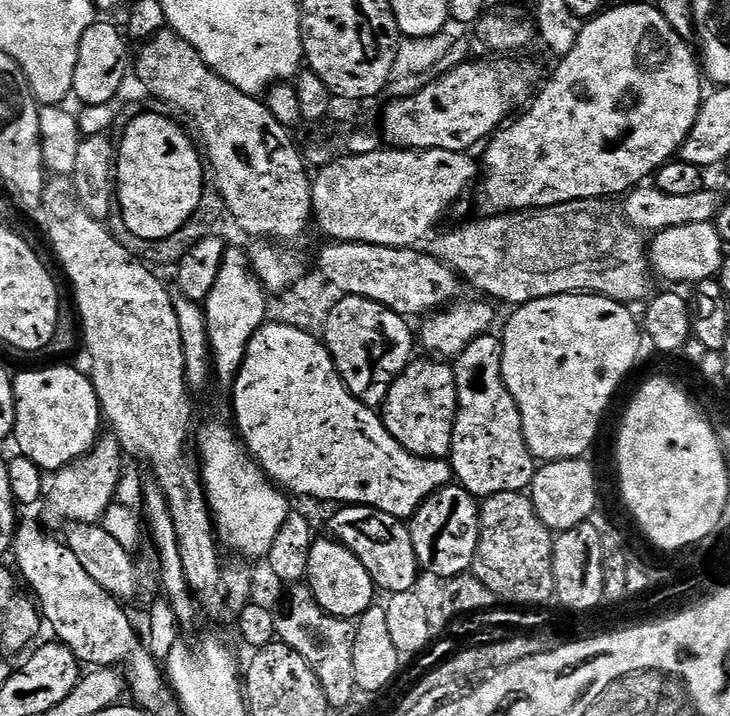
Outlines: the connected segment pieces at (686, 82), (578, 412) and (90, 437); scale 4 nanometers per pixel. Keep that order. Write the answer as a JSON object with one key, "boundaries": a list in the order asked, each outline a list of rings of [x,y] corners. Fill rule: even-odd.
{"boundaries":[[[[620,4],[617,8],[601,11],[591,17],[579,29],[577,42],[570,54],[566,54],[556,65],[556,73],[552,81],[535,93],[528,113],[521,120],[513,119],[507,126],[501,127],[487,141],[488,149],[484,152],[482,160],[482,180],[484,176],[484,204],[496,214],[503,214],[509,210],[531,210],[534,208],[549,208],[559,204],[569,204],[575,200],[598,200],[612,198],[608,196],[623,197],[633,188],[643,185],[644,180],[660,171],[661,166],[669,163],[677,155],[680,143],[692,132],[692,127],[700,120],[700,109],[706,95],[705,89],[700,89],[702,81],[702,68],[697,57],[688,49],[689,41],[678,35],[666,22],[666,18],[659,12],[657,5],[650,4]]],[[[591,294],[542,298],[513,312],[502,331],[502,378],[520,411],[526,446],[540,462],[583,457],[600,432],[600,419],[612,395],[640,356],[641,325],[632,317],[631,307]]],[[[44,368],[41,372],[15,373],[12,389],[16,395],[16,421],[12,427],[19,455],[30,458],[45,473],[55,474],[86,455],[96,444],[102,429],[100,400],[91,379],[76,368]]]]}

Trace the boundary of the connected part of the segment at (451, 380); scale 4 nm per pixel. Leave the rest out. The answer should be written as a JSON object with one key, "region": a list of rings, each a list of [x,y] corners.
{"region":[[[436,358],[424,359],[428,360],[413,359],[390,386],[382,401],[382,419],[393,441],[402,445],[405,452],[442,460],[452,451],[456,425],[456,373],[451,363]]]}

